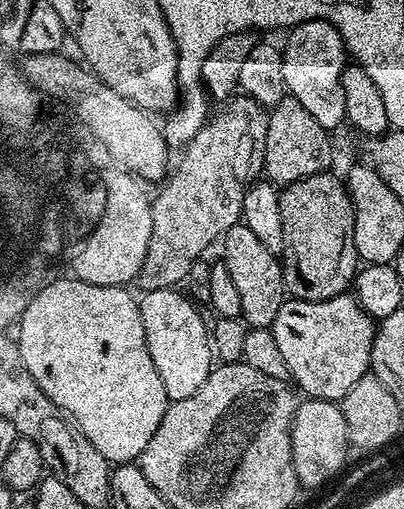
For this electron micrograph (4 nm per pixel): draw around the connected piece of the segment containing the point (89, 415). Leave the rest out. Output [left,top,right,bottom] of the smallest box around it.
[19,275,170,463]

